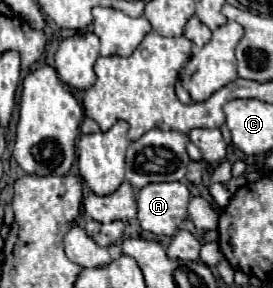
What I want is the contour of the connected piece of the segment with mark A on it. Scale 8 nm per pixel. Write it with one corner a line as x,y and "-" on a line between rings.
148,183
136,193
138,221
154,235
174,235
186,219
190,191
184,183

